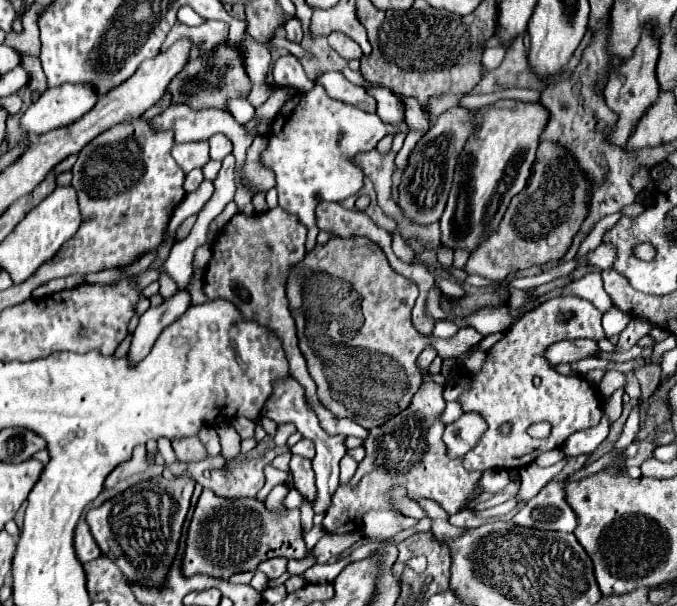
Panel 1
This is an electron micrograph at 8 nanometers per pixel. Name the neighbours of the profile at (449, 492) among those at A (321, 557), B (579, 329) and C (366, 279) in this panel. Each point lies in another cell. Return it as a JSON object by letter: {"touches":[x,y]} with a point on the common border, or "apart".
{"A":{"touches":[343,533]},"B":{"touches":[468,469]},"C":{"touches":[418,387]}}

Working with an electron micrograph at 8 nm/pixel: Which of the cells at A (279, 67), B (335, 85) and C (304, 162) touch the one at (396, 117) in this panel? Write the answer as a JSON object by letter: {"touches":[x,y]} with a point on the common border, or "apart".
{"A":"apart","B":{"touches":[373,97]},"C":{"touches":[384,121]}}

